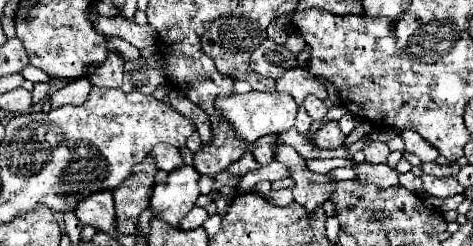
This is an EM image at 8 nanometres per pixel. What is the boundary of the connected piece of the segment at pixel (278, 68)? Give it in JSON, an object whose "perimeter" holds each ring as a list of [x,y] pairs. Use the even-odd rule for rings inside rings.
{"perimeter":[[[265,39],[255,49],[255,53],[251,53],[251,67],[263,77],[279,79],[287,69],[297,67],[297,57],[291,51],[287,51],[283,45]]]}

